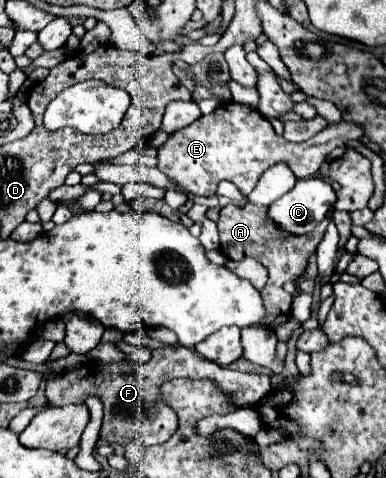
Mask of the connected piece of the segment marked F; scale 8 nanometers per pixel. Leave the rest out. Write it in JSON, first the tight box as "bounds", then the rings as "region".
{"bounds":[46,347,270,447],"region":[[[192,347],[178,349],[156,349],[148,363],[134,369],[134,363],[122,359],[118,363],[98,363],[88,361],[78,369],[58,373],[46,383],[46,399],[50,405],[64,407],[70,403],[84,403],[90,395],[96,395],[104,405],[104,423],[100,439],[106,443],[126,445],[130,439],[138,439],[144,447],[168,441],[178,429],[178,415],[164,403],[160,387],[172,379],[210,379],[220,385],[224,393],[232,393],[232,403],[240,407],[250,407],[270,393],[270,375],[250,375],[216,365],[214,361],[202,359]]]}

